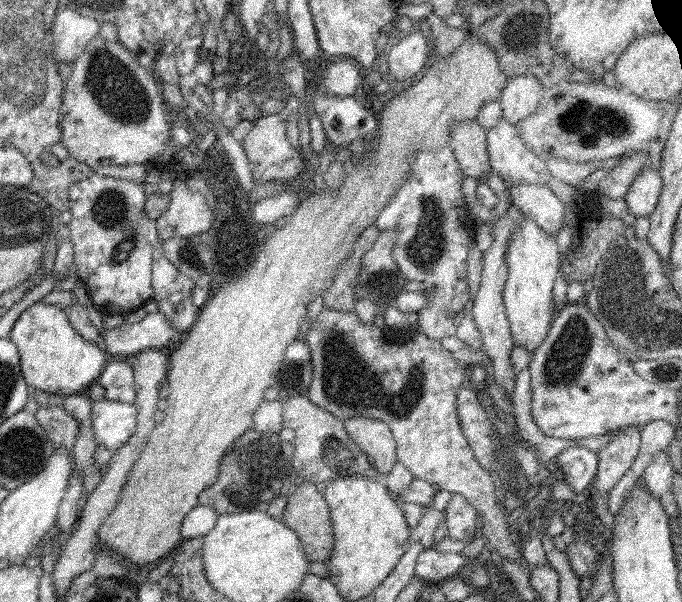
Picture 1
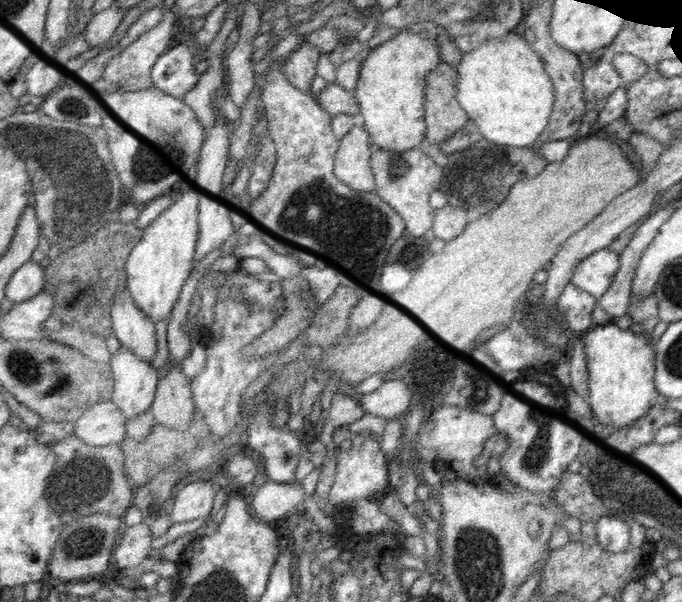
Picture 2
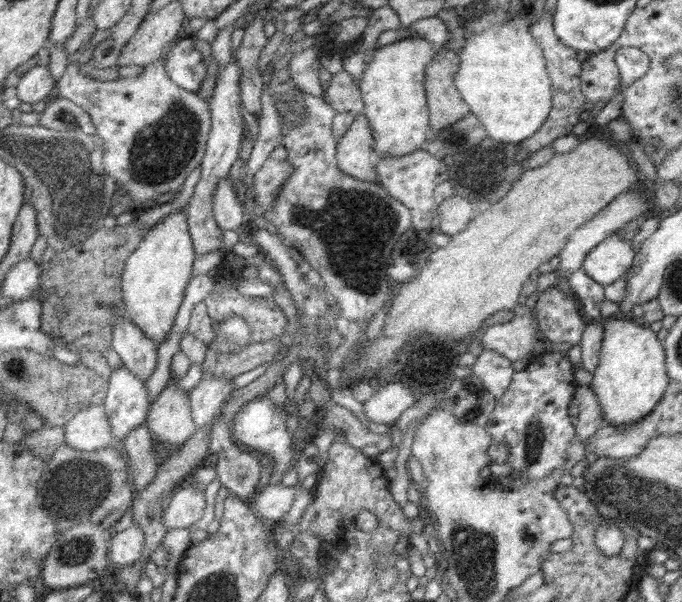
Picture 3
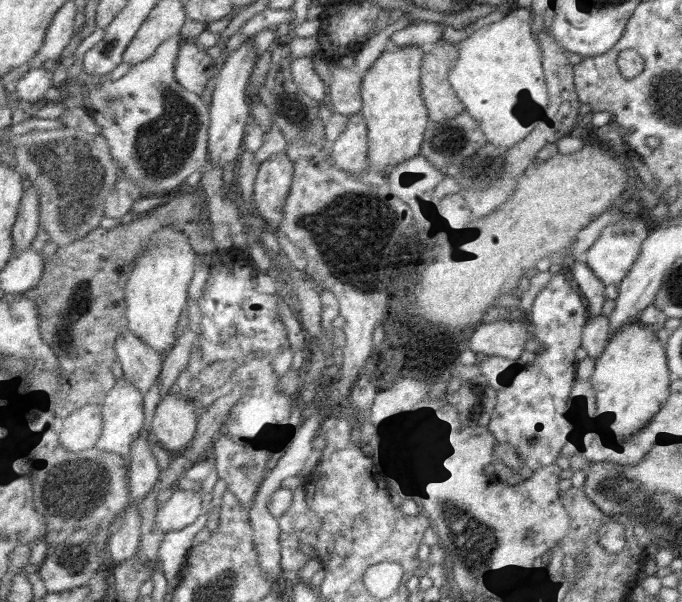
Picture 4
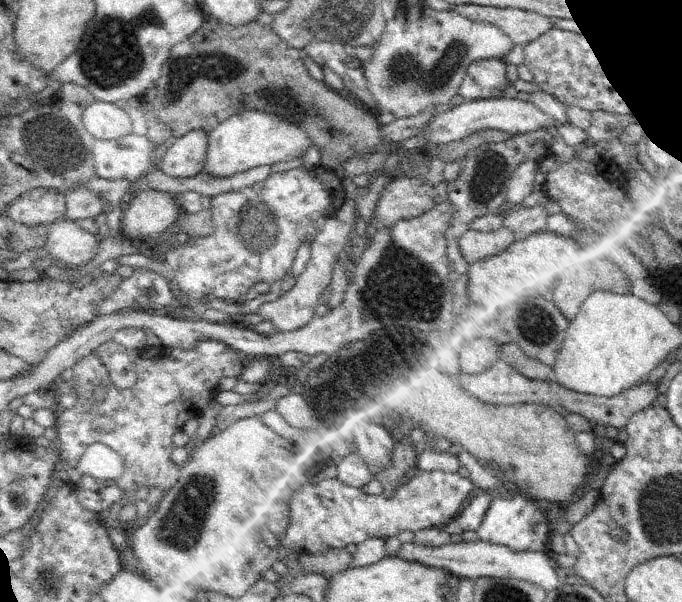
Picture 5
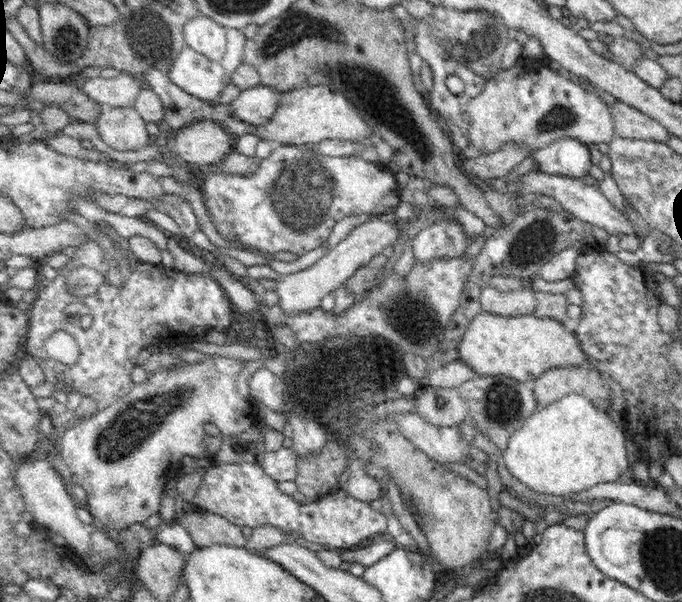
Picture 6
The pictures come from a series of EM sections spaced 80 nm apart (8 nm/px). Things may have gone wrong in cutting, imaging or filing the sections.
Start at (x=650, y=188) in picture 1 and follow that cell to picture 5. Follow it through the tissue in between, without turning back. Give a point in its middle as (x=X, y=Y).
(x=239, y=7)

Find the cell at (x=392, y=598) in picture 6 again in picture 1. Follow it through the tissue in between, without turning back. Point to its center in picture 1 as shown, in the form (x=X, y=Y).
(x=114, y=422)

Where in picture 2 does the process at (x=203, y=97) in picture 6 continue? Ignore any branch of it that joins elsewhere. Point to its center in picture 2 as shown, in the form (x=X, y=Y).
(x=136, y=389)

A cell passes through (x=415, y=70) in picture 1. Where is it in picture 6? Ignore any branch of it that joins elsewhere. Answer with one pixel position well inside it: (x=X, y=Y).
(x=124, y=130)

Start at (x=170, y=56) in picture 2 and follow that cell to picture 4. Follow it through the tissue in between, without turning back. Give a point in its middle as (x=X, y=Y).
(x=193, y=70)

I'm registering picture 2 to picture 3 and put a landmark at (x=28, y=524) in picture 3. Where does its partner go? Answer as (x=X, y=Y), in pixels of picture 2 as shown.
(x=31, y=520)

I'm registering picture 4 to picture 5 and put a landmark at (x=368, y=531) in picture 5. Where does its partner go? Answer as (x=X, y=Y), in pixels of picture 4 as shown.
(x=562, y=382)

